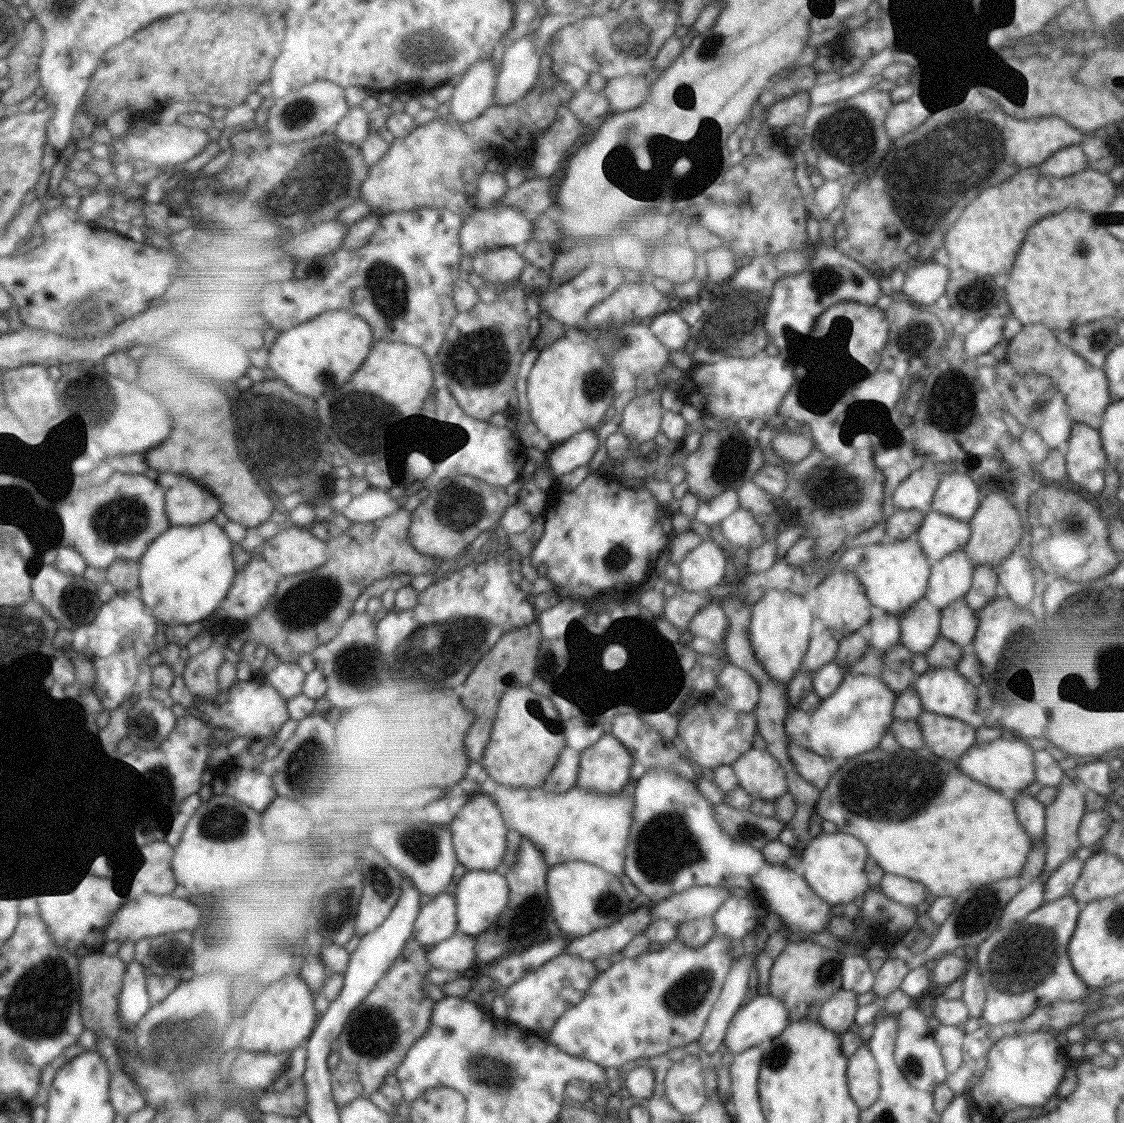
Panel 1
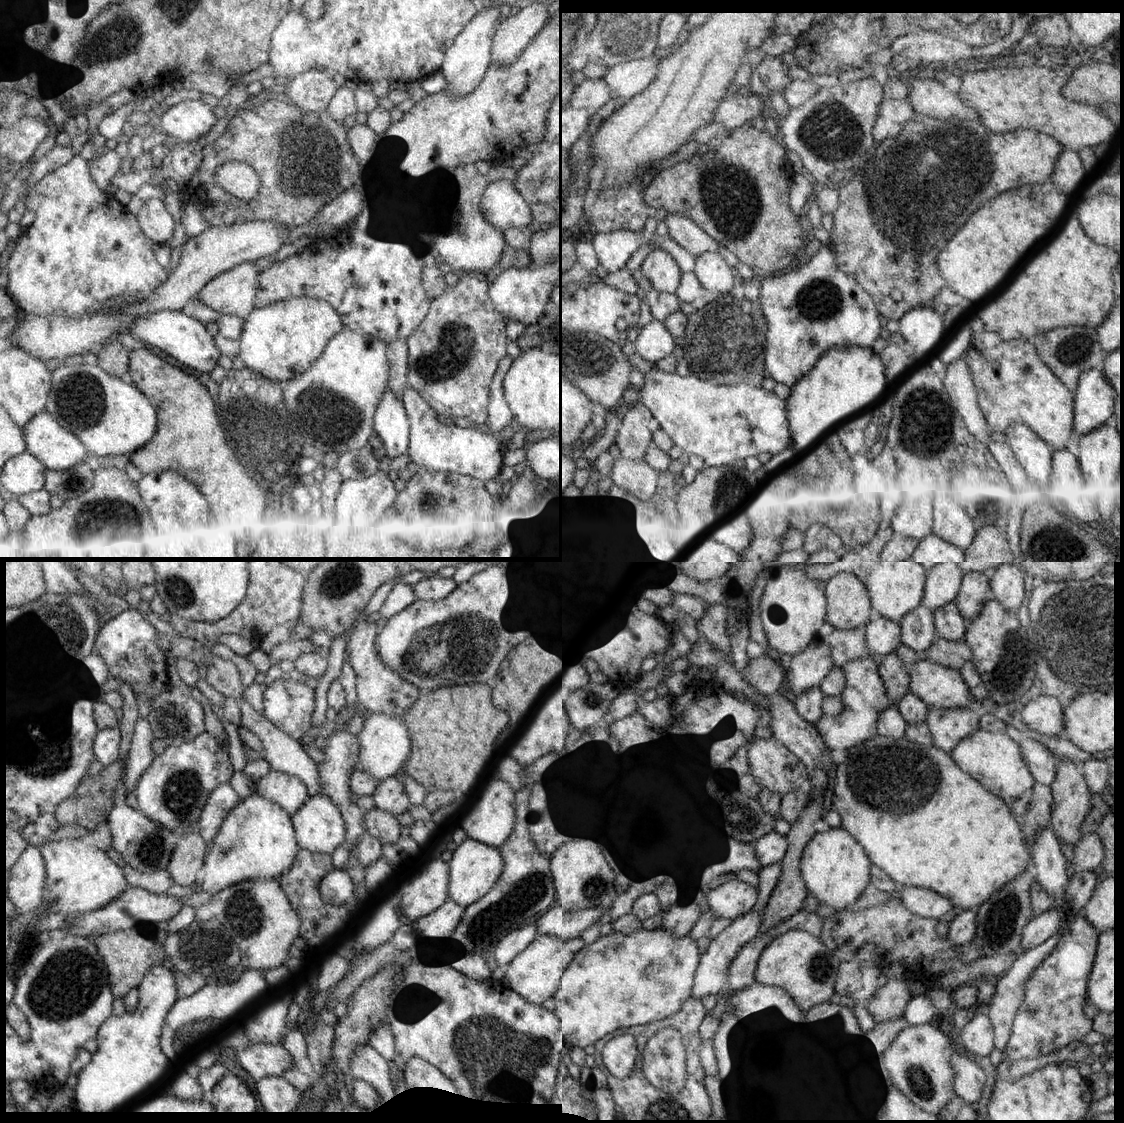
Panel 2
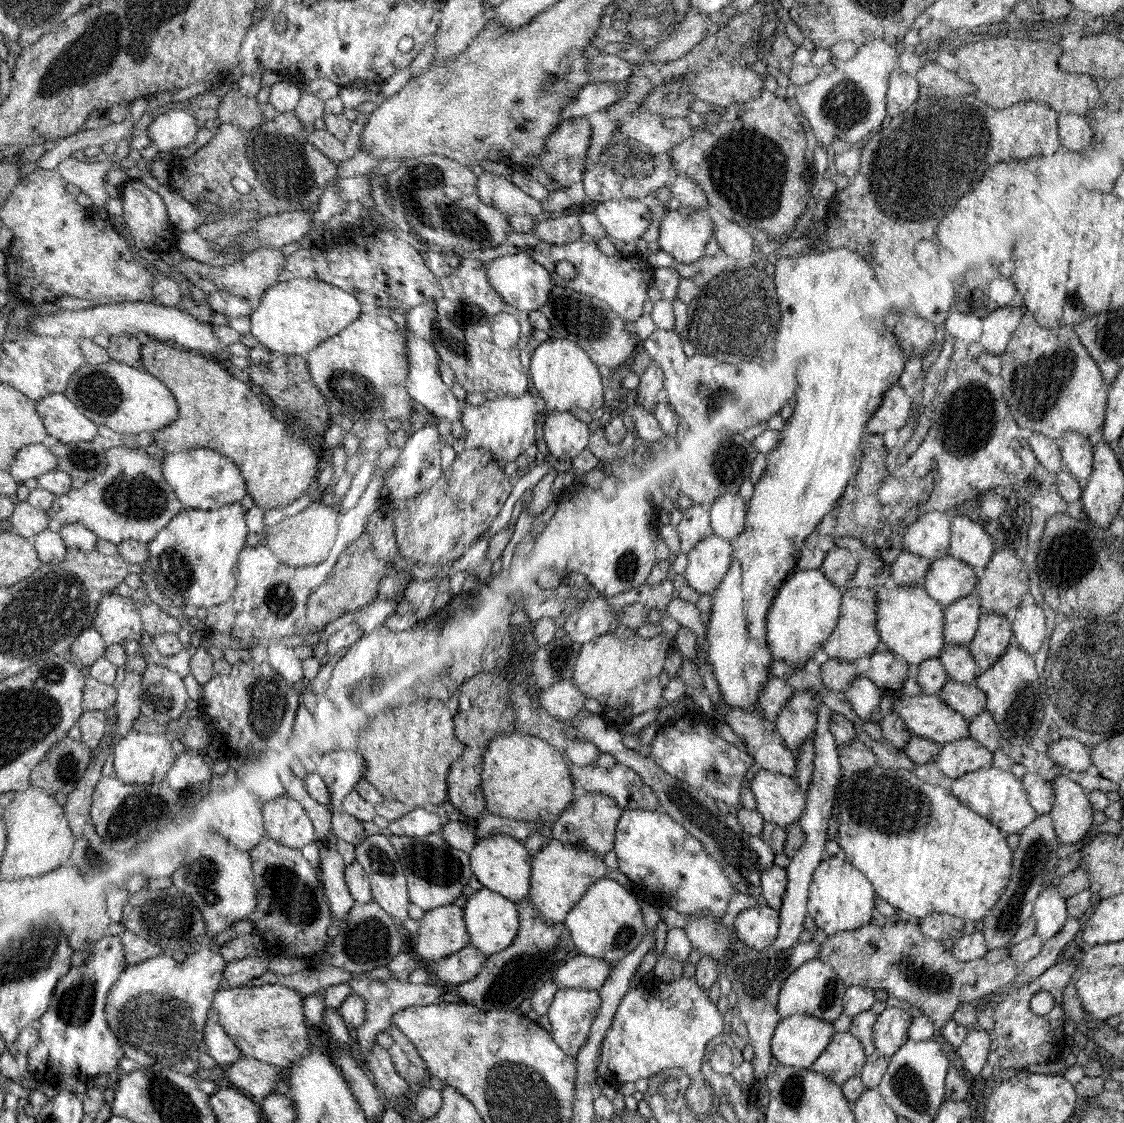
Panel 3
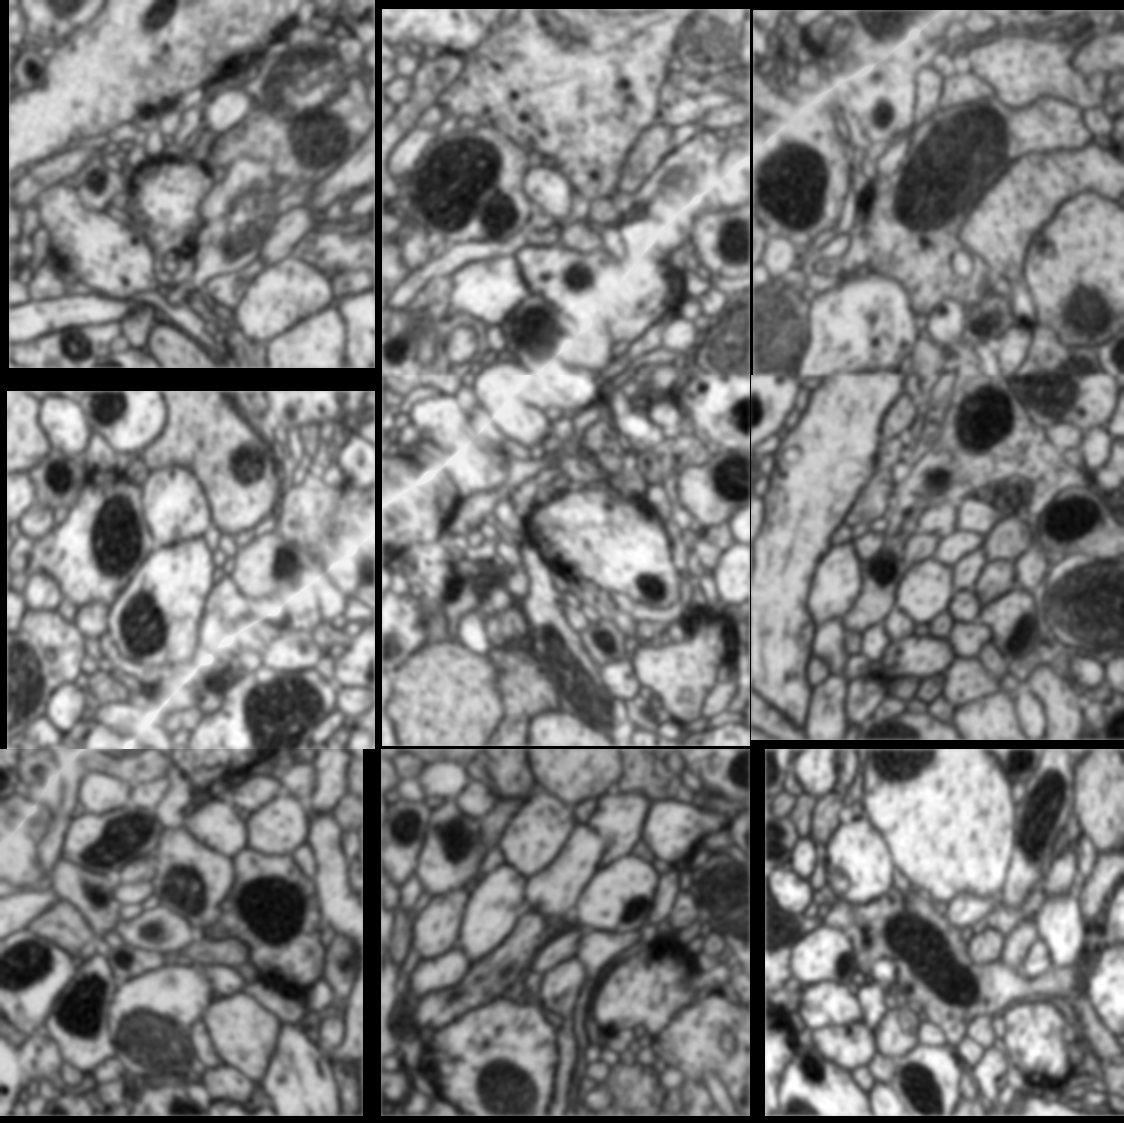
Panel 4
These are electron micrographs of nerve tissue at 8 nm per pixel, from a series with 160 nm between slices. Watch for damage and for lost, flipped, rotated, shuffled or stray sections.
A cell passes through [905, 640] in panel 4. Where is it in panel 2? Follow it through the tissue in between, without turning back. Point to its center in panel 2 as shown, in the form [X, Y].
[939, 687]

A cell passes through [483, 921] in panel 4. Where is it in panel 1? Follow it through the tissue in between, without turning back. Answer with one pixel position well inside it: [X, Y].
[481, 896]

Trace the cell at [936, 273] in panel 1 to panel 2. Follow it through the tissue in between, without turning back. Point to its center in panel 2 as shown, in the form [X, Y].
[922, 328]

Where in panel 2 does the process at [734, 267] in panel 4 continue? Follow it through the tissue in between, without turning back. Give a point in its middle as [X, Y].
[662, 272]

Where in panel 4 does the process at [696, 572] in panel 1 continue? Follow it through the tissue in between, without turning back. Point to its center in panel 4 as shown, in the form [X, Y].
[736, 573]

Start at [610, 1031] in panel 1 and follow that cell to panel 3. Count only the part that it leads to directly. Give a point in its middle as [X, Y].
[660, 1025]

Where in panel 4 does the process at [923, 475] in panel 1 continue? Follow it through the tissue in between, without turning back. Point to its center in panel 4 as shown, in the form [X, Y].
[939, 519]

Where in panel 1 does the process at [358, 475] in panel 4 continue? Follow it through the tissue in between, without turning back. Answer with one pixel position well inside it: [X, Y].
[375, 504]

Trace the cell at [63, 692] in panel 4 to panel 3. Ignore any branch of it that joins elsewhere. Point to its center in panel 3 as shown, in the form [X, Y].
[118, 620]

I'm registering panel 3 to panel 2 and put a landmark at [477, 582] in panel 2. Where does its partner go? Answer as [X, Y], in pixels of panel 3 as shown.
[449, 604]

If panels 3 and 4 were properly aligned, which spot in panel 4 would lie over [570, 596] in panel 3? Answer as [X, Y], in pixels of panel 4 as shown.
[593, 595]

